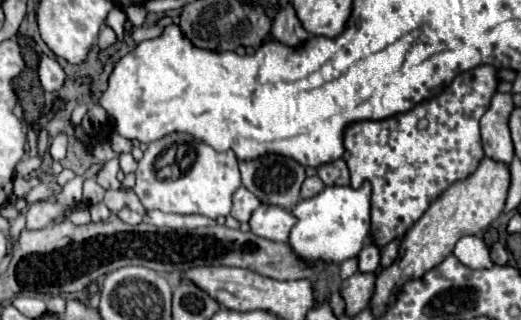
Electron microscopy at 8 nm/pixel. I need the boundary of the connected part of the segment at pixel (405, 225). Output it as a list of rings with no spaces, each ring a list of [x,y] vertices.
[[[476,66],[456,76],[442,94],[422,100],[404,114],[394,114],[384,120],[352,122],[344,130],[344,162],[348,164],[352,188],[358,188],[364,180],[372,184],[372,236],[382,248],[394,238],[402,238],[404,232],[420,220],[428,206],[454,182],[470,176],[484,158],[480,142],[480,118],[488,110],[496,92],[498,80],[492,66]]]

